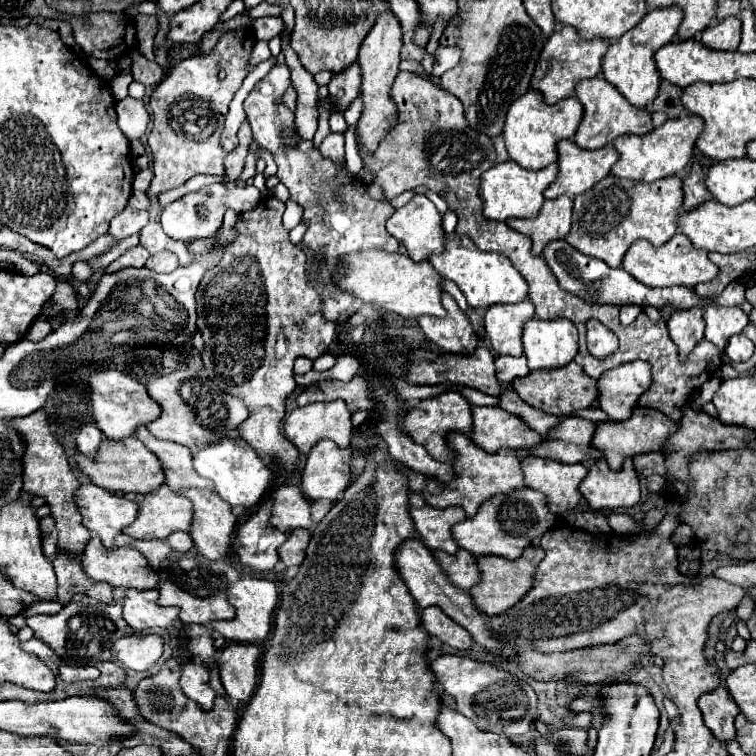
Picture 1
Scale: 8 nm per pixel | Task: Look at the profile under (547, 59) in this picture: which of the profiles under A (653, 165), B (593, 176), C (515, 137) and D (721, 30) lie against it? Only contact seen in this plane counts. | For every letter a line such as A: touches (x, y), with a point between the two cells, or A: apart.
A: apart
B: apart
C: touches (544, 99)
D: apart

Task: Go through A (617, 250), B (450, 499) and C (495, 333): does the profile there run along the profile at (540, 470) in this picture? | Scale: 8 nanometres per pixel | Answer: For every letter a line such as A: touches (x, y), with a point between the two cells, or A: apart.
A: apart
B: touches (521, 470)
C: apart

